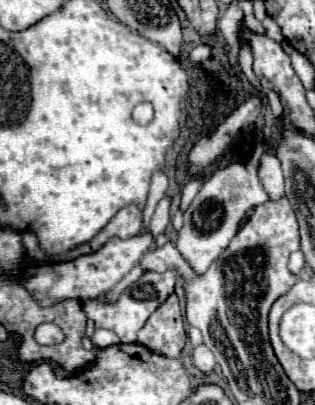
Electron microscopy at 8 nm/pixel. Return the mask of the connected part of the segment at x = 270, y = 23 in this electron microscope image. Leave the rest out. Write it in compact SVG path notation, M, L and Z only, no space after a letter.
M265 17L265 19L263 19L263 27L265 27L265 35L267 35L269 39L273 39L273 41L277 41L277 43L283 41L283 33L281 33L279 25L277 25L271 17Z

